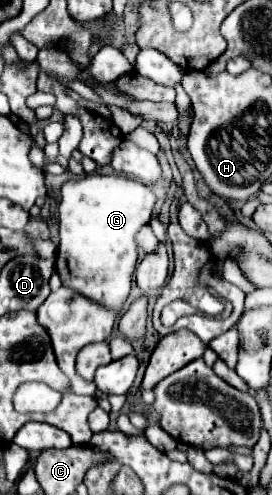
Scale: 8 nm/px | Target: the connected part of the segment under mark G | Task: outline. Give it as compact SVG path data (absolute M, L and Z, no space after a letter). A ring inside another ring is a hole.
M91 173L69 179L61 185L59 203L59 251L55 271L63 287L119 309L131 289L131 275L137 267L135 235L153 213L153 193L139 181L117 173Z

